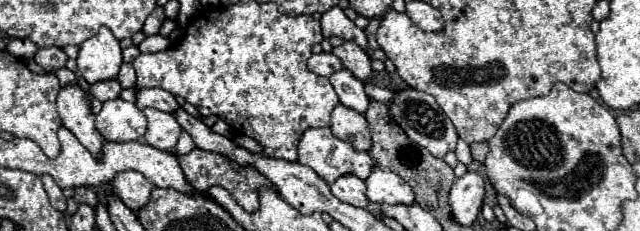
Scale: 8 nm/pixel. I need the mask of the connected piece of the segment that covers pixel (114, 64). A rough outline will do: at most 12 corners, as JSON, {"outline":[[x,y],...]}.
{"outline":[[110,29],[86,39],[78,71],[92,85],[114,79],[122,65]]}

